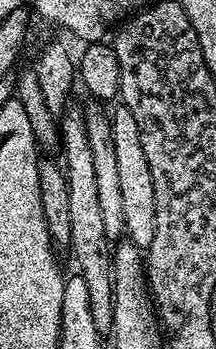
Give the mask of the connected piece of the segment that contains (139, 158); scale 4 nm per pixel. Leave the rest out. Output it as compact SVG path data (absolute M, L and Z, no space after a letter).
M117 105L111 111L109 120L111 125L111 141L115 145L115 162L119 173L119 194L123 197L123 221L125 222L125 235L128 242L134 243L136 247L146 249L151 245L155 236L155 185L151 181L151 169L147 165L147 157L143 154L143 145L139 141L139 125L135 125L135 117L131 109L124 105Z

